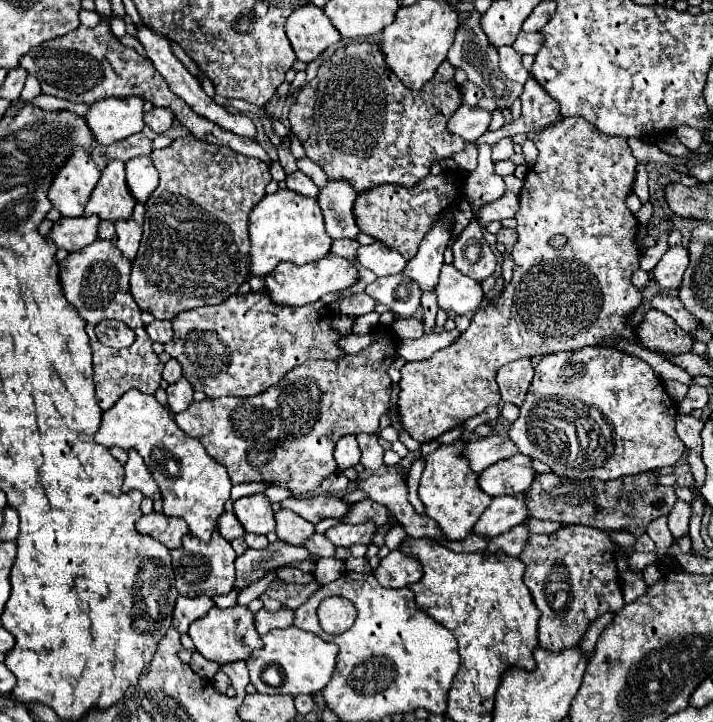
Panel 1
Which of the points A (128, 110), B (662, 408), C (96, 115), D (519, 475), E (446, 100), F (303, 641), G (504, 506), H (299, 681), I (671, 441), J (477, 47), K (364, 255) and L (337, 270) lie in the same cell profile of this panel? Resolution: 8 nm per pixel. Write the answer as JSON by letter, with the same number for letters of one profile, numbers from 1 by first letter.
{"A":1,"B":2,"C":1,"D":3,"E":4,"F":5,"G":6,"H":5,"I":2,"J":7,"K":8,"L":9}

